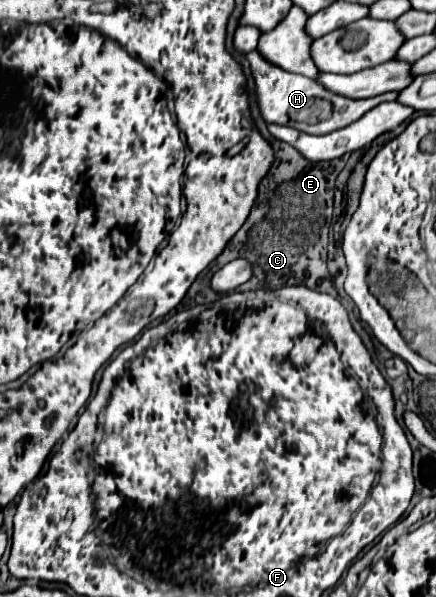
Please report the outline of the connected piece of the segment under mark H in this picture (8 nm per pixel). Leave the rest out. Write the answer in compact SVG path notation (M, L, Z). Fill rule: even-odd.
M252 50L248 54L248 62L250 62L252 74L256 80L256 94L258 94L258 104L260 104L260 112L262 112L264 120L268 124L270 122L286 124L286 126L298 128L300 132L308 132L308 134L334 132L338 128L344 128L344 126L360 120L374 106L398 98L398 92L386 92L386 94L380 94L374 98L364 98L364 100L352 100L352 98L334 94L334 92L326 90L318 80L306 78L302 74L292 74L292 72L286 72L286 70L274 66L258 50Z

